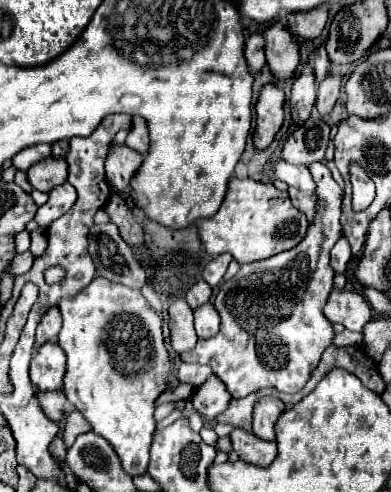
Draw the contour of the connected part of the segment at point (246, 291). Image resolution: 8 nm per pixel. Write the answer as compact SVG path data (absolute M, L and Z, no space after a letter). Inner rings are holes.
M323 163L309 165L309 171L317 183L317 197L319 197L319 209L315 223L309 227L307 237L299 243L299 247L293 247L291 251L283 251L271 259L255 261L249 265L243 265L241 271L227 283L221 285L215 307L221 315L221 329L211 339L199 339L195 349L181 355L187 363L201 363L209 365L213 373L225 383L227 391L233 397L247 397L261 389L277 389L281 393L297 393L303 389L303 385L309 381L313 369L317 367L323 351L331 345L333 329L331 323L323 315L323 305L329 295L325 291L331 291L335 271L329 261L331 243L325 243L325 229L331 229L331 225L339 225L341 215L341 187L333 181L331 171ZM309 235L311 239L321 239L321 251L319 261L315 267L309 267Z

